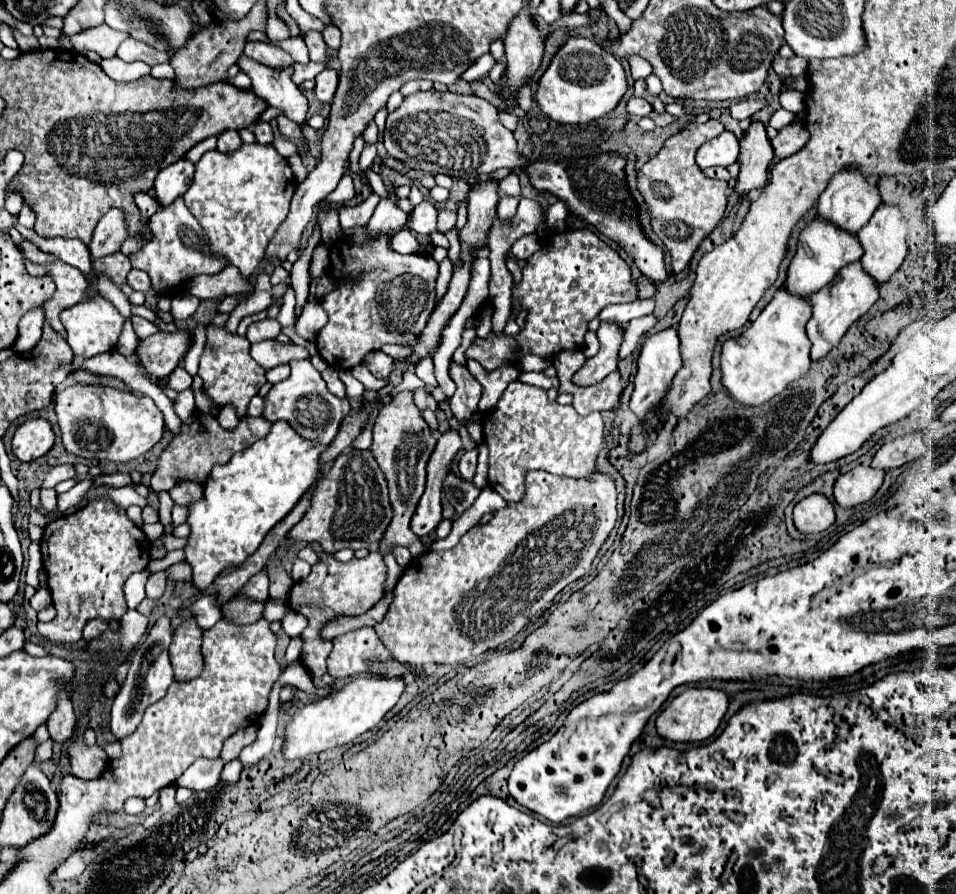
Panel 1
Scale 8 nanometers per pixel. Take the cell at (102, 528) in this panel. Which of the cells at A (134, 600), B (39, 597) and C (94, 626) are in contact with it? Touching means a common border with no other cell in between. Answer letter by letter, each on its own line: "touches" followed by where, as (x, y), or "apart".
A: touches (124, 584)
B: touches (51, 594)
C: touches (90, 619)

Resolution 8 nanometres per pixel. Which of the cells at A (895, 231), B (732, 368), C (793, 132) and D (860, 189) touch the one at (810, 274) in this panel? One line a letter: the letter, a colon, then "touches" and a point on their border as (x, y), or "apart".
A: touches (862, 246)
B: touches (794, 292)
C: apart
D: touches (836, 224)

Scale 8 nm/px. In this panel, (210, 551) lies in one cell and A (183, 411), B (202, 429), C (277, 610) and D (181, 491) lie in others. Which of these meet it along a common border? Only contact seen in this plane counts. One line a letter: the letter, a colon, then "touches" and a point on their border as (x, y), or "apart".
A: apart
B: touches (235, 453)
C: apart
D: touches (198, 500)

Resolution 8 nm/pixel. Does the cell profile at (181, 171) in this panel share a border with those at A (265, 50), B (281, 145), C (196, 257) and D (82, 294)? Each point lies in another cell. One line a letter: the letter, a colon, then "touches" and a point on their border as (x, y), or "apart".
A: apart
B: apart
C: touches (172, 201)
D: apart

